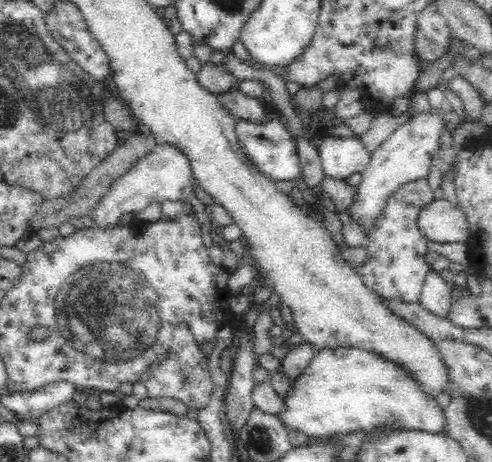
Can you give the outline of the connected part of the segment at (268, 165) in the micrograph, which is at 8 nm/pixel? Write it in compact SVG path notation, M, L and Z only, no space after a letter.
M272 116L264 124L239 119L236 120L234 128L239 149L262 175L274 182L294 180L299 177L300 161L295 140L287 124L280 117Z

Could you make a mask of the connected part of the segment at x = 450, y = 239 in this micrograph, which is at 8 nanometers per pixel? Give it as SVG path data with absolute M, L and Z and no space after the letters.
M434 199L418 216L418 227L427 240L433 240L440 244L458 244L468 245L472 238L472 231L470 230L470 223L466 218L464 210L457 208L450 202L450 200Z

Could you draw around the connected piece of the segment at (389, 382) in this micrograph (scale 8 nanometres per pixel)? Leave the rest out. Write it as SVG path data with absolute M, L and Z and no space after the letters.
M356 346L316 350L302 375L292 382L292 392L284 398L284 412L278 418L288 430L300 430L308 438L334 438L382 426L449 434L444 408L403 364Z

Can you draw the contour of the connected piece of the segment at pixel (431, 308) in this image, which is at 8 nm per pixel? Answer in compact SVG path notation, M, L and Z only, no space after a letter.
M432 269L426 275L418 303L422 309L439 318L449 318L452 306L450 291L450 283Z

